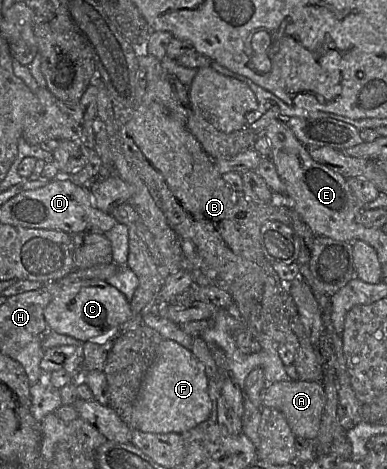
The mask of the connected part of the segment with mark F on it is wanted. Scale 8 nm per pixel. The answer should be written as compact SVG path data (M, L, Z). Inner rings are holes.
M163 339L130 408L130 428L145 433L182 434L208 420L211 406L204 365L190 349L173 340Z

